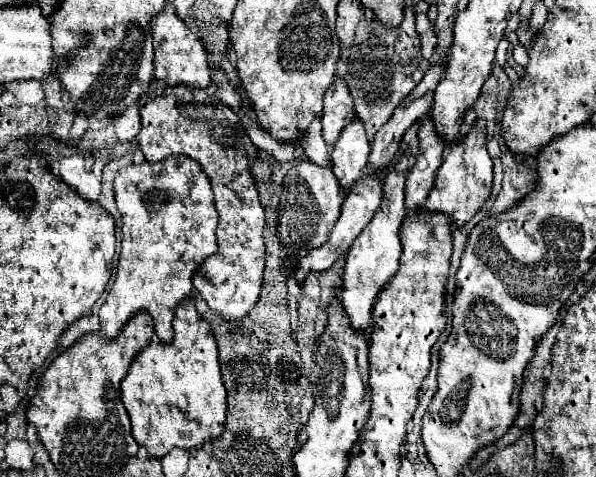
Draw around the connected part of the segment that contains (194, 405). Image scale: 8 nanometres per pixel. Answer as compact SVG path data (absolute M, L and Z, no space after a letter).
M192 295L182 299L174 315L174 339L172 343L162 343L152 339L142 351L132 359L128 375L122 379L122 403L132 421L132 435L138 445L144 445L150 457L164 457L174 447L196 449L204 445L206 439L222 435L226 421L226 389L222 385L220 365L218 365L218 345L212 335L210 325L198 315L196 301Z

